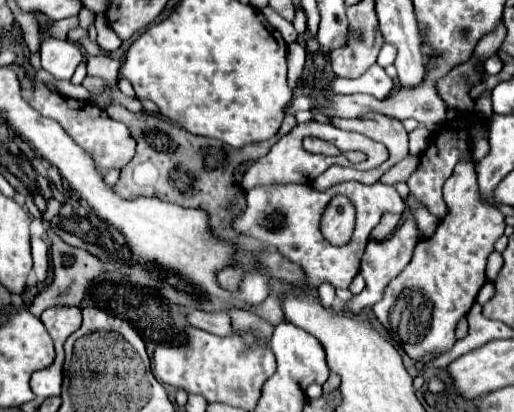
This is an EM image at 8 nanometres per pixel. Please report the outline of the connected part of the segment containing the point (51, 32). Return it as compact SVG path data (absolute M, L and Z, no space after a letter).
M77 16L54 21L49 26L47 26L46 30L41 35L41 39L43 39L43 37L55 37L57 39L65 39L67 33L77 27L79 27L79 20Z

